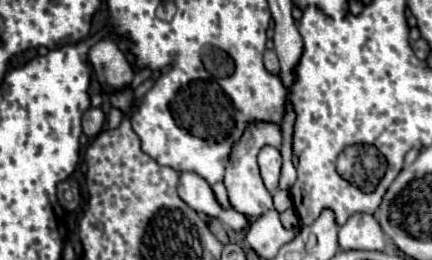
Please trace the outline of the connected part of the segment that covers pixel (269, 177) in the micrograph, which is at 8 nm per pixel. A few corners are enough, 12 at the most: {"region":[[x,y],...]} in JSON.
{"region":[[262,147],[258,165],[266,189],[278,189],[280,151]]}

